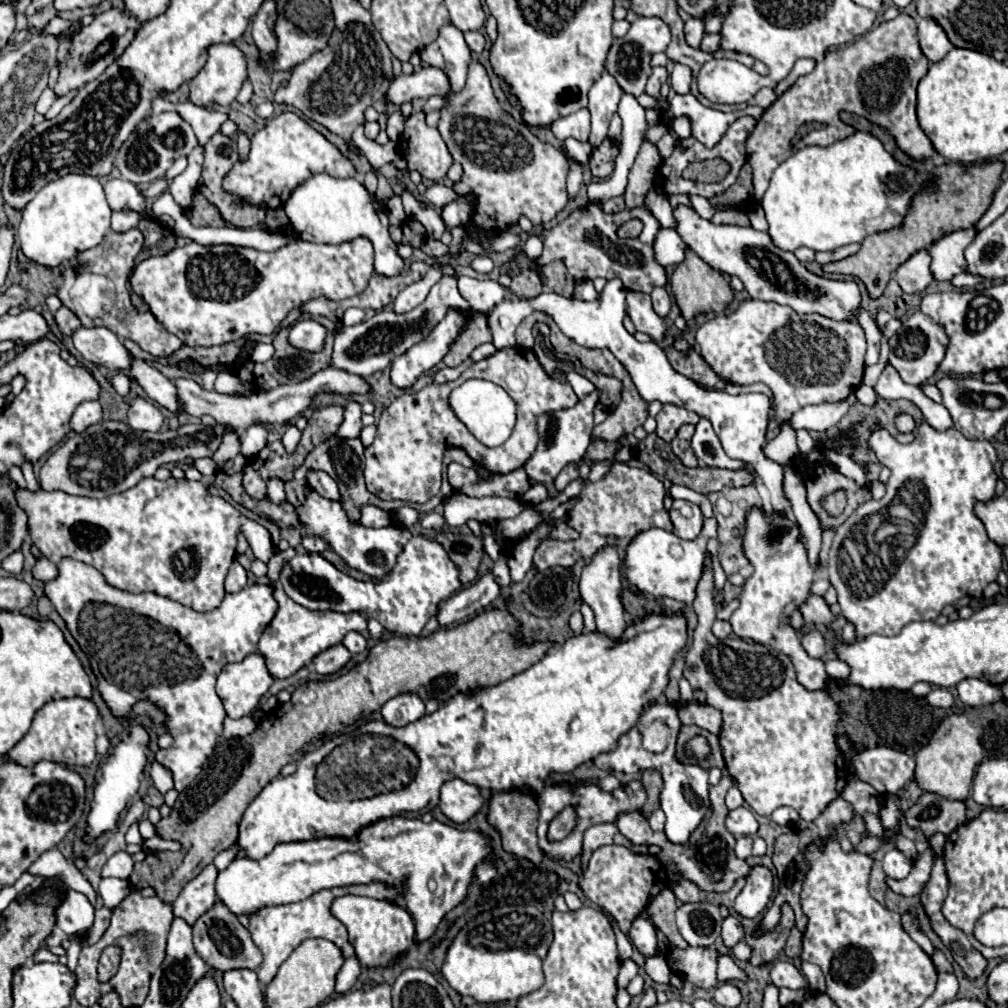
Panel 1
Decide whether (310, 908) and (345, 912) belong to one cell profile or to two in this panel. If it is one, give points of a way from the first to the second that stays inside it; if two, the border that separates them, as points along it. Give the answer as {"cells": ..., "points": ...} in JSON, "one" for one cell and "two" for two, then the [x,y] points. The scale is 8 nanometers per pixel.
{"cells":"two","points":[[355,951],[349,939],[348,929],[337,918],[332,916],[330,910],[332,902],[336,898],[347,895],[367,896],[383,900]]}

